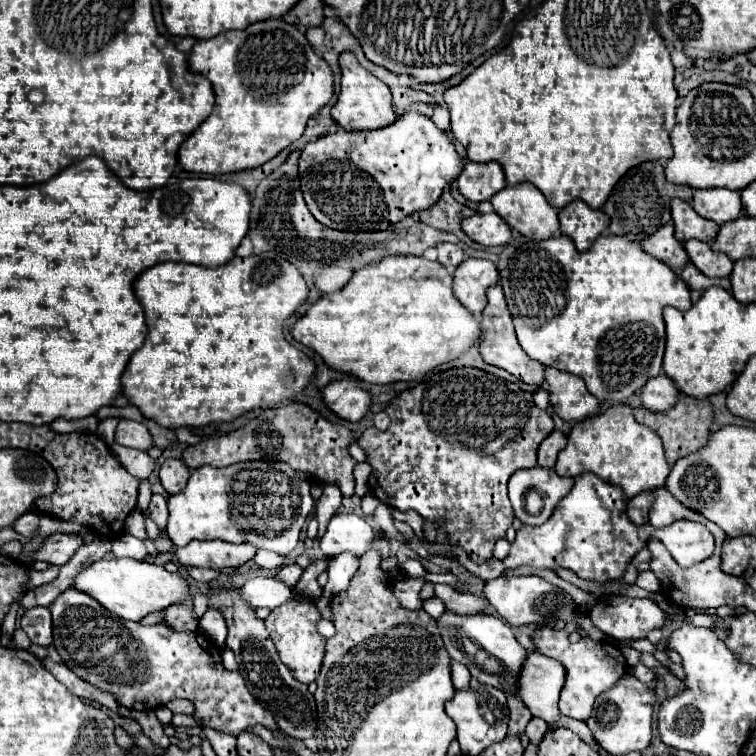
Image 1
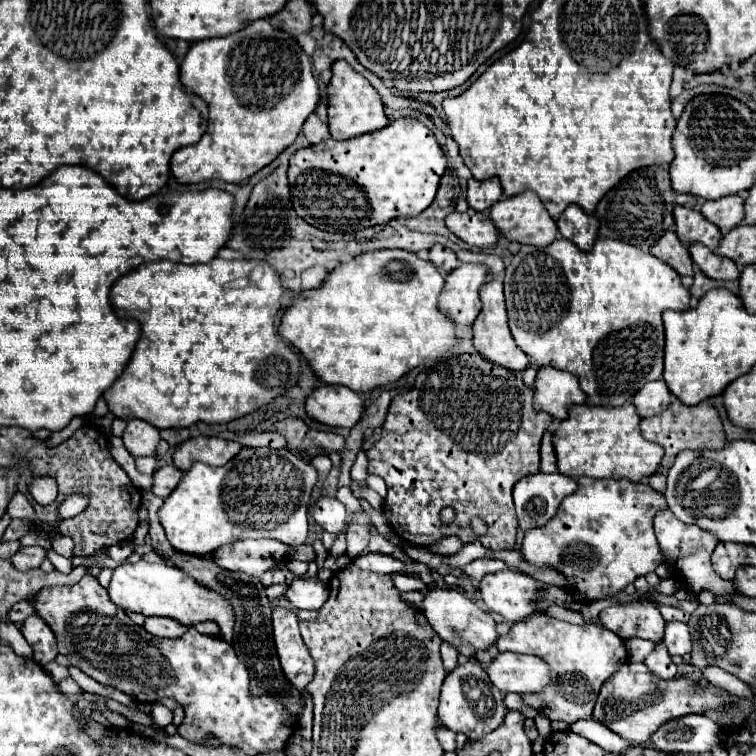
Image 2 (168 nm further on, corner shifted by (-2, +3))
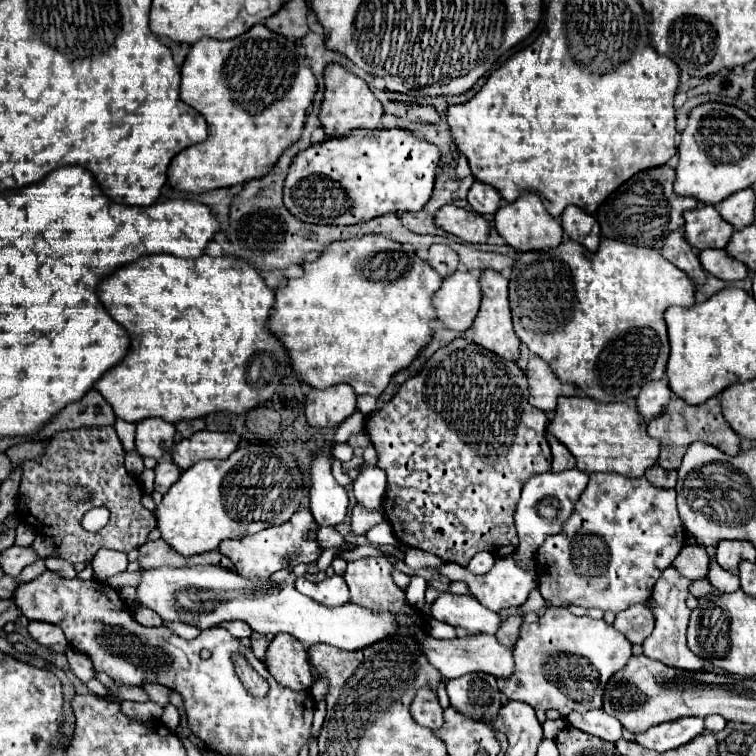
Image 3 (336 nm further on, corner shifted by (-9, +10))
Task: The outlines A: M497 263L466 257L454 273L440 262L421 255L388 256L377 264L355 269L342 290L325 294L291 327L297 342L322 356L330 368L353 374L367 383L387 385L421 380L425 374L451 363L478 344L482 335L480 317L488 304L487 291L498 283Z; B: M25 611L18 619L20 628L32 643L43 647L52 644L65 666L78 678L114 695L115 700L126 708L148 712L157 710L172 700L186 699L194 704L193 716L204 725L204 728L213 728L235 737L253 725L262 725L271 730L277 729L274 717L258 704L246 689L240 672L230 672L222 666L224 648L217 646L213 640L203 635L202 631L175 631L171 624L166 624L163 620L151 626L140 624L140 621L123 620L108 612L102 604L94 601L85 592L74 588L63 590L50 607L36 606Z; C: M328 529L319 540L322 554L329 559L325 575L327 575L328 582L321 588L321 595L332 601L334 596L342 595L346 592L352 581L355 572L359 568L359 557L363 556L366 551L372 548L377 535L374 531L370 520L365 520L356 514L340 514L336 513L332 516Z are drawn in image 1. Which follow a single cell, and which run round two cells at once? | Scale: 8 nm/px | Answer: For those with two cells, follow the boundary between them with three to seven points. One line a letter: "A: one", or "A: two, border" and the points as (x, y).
A: two, border (453, 273), (453, 293), (479, 318)
B: two, border (49, 607), (52, 621), (52, 643)
C: two, border (359, 556), (350, 552), (342, 552), (332, 558), (328, 558)

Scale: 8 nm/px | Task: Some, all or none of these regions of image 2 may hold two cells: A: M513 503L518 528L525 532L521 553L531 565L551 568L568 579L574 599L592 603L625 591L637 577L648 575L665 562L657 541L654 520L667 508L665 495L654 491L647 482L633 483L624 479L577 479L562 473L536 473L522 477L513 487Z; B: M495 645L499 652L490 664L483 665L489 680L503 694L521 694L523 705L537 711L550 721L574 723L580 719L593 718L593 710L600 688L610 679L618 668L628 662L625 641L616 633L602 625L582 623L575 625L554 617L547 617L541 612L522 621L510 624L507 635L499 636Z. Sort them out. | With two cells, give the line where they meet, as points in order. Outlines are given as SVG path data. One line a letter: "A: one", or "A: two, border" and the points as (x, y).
A: two, border (576, 479), (577, 486), (575, 491), (561, 501), (555, 514), (542, 526), (525, 532)
B: two, border (499, 652), (512, 651), (532, 654), (548, 666), (548, 683), (539, 690), (521, 694)

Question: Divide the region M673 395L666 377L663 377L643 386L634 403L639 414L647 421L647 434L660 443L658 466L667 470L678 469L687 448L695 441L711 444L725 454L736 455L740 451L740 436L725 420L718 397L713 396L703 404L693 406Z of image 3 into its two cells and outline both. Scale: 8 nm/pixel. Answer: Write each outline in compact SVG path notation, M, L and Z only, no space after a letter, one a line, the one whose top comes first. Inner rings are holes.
M663 377L659 381L648 382L643 386L634 404L645 421L649 421L665 411L673 395L674 392L669 387L666 377Z
M713 396L703 404L693 406L679 397L672 397L665 411L647 421L647 434L660 443L658 466L664 469L678 469L687 448L695 441L703 441L719 448L721 452L736 455L740 451L740 436L729 426L724 418L718 397Z

